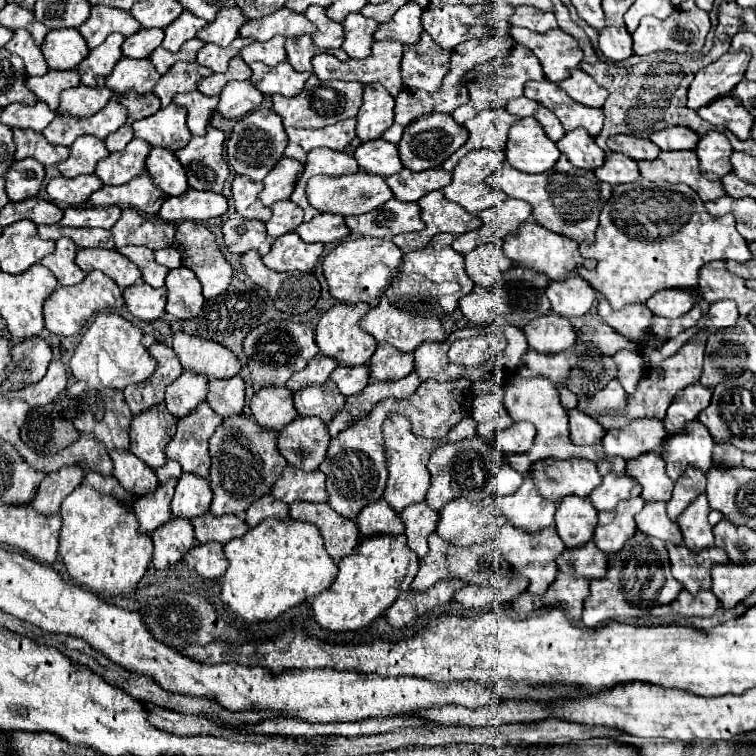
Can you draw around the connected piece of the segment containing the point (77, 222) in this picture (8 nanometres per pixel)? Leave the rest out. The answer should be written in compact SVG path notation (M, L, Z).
M78 206L78 208L66 208L64 210L64 218L60 220L62 226L74 226L74 228L106 228L110 230L118 218L120 218L122 210L118 206L106 206L106 208L96 208L96 206Z

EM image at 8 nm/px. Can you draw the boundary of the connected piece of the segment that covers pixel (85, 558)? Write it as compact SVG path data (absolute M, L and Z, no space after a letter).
M78 486L62 502L60 556L68 574L98 594L122 594L136 588L152 562L152 538L138 532L138 520L128 504L90 486Z

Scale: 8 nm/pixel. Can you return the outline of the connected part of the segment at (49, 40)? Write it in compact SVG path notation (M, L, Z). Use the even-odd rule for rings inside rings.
M76 28L50 30L40 48L52 70L74 70L90 52Z

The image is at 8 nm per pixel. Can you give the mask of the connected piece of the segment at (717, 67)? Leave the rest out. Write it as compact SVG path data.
M742 48L740 52L730 50L716 62L698 70L688 90L688 106L698 110L700 106L714 102L716 98L728 96L732 88L740 80L744 80L748 62L750 62L750 50Z

